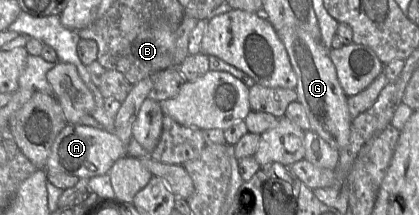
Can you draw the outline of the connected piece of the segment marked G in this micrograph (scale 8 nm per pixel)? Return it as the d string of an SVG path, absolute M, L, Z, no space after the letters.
M282 27L276 31L285 46L297 77L297 85L294 90L297 93L297 102L304 107L308 116L311 127L309 131L317 133L338 151L344 149L350 141L353 119L348 110L348 97L339 83L336 68L329 58L329 50L309 33L297 27Z

